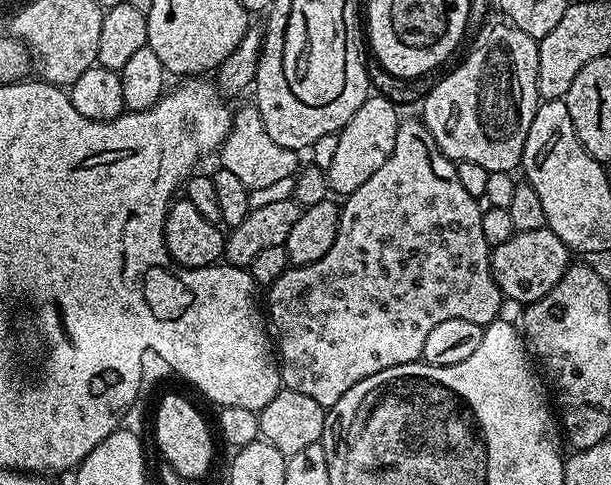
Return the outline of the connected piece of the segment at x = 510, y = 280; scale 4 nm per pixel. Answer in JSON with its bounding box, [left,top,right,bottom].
[491,228,569,303]

